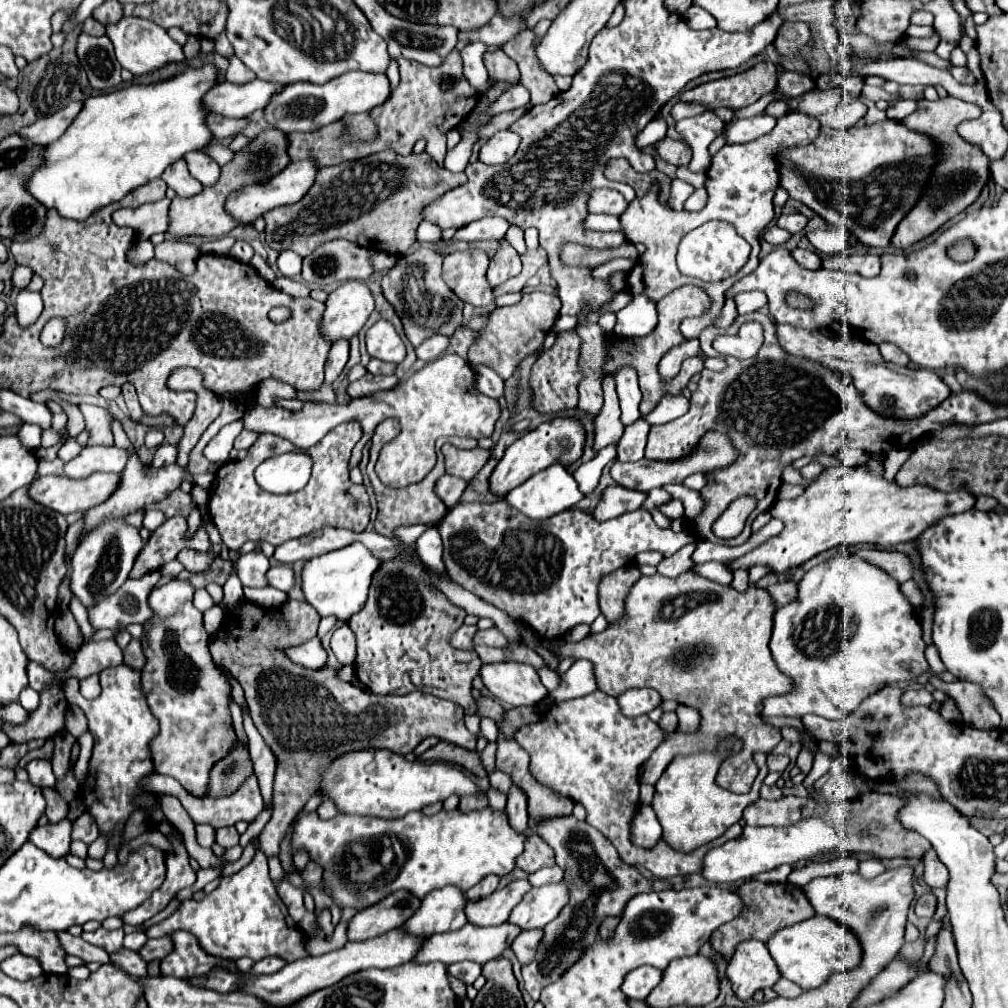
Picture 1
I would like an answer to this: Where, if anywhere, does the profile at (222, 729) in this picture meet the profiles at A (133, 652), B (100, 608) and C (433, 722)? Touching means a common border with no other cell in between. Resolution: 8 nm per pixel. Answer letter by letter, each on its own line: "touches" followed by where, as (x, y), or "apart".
A: touches (145, 655)
B: touches (150, 606)
C: touches (210, 652)

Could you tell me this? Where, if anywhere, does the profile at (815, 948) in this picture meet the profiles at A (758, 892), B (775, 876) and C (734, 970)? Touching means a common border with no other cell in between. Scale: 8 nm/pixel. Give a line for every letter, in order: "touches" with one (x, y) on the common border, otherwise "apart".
A: touches (789, 926)
B: apart
C: touches (774, 959)

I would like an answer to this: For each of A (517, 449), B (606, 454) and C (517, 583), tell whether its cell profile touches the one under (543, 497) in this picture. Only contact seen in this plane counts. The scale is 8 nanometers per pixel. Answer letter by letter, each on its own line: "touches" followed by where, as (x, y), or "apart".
A: touches (535, 474)
B: touches (578, 485)
C: touches (534, 518)

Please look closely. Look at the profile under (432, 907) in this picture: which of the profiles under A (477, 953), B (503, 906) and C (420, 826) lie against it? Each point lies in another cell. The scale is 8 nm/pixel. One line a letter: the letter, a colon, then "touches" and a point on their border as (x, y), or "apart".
A: touches (446, 932)
B: touches (463, 910)
C: touches (444, 887)

